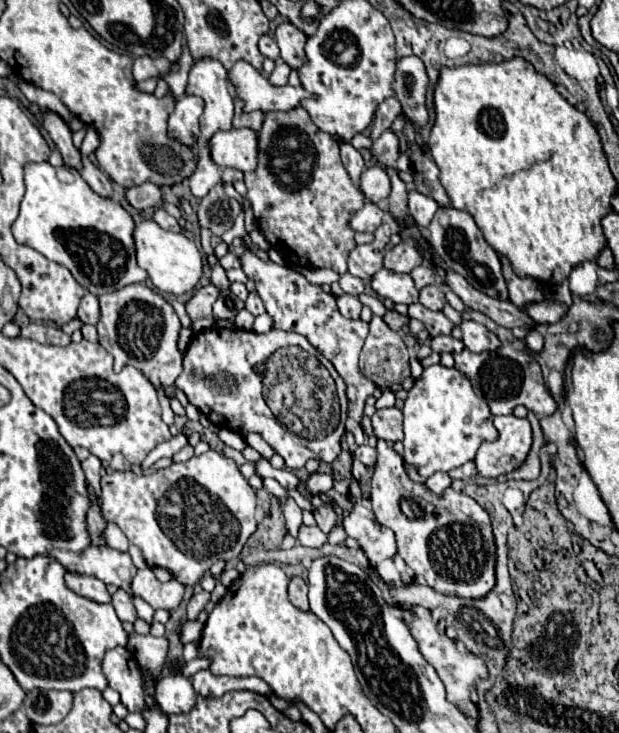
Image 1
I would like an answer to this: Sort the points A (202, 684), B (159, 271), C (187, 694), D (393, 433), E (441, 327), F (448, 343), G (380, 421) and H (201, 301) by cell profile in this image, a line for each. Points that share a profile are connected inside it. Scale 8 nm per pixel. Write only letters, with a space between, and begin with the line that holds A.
A
B
C
D G
E
F
H

